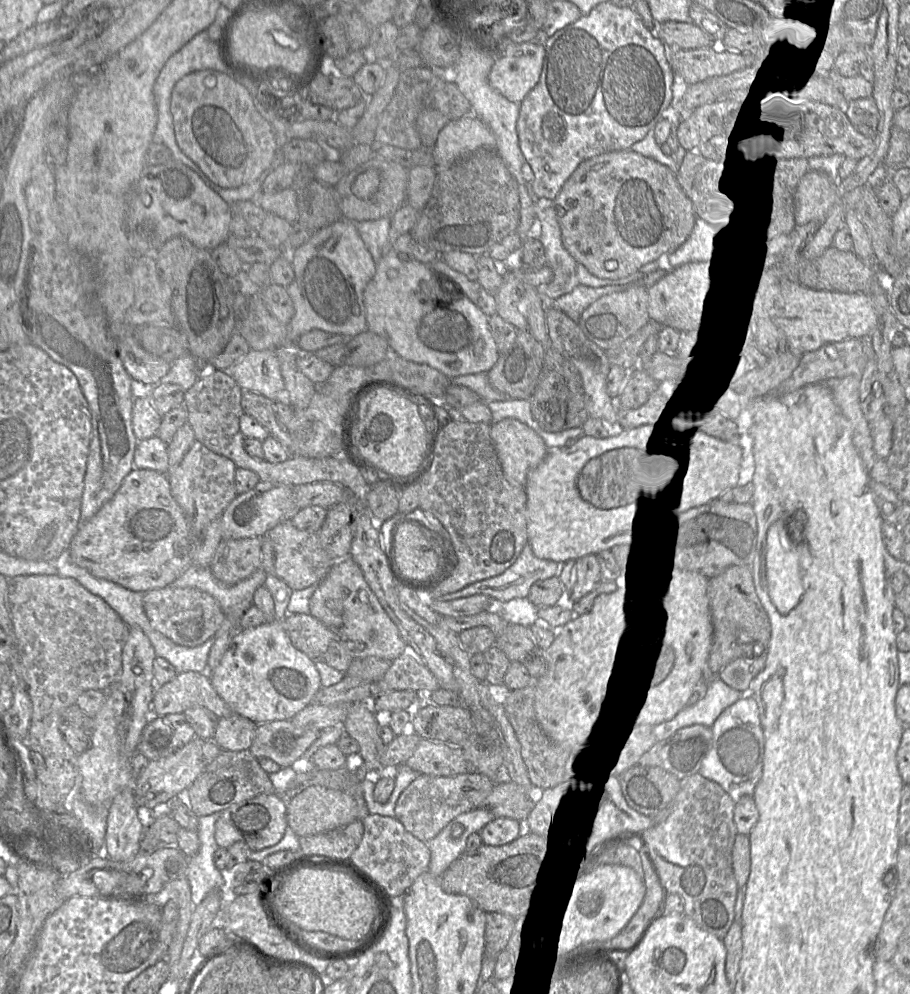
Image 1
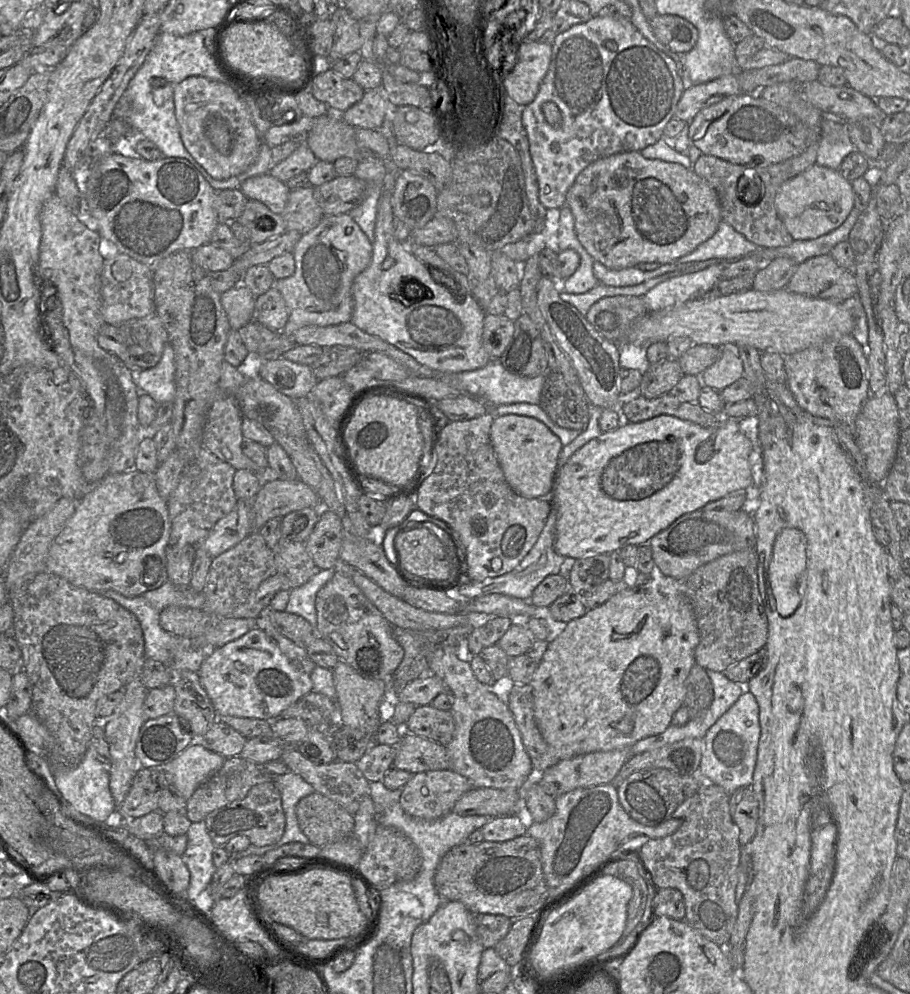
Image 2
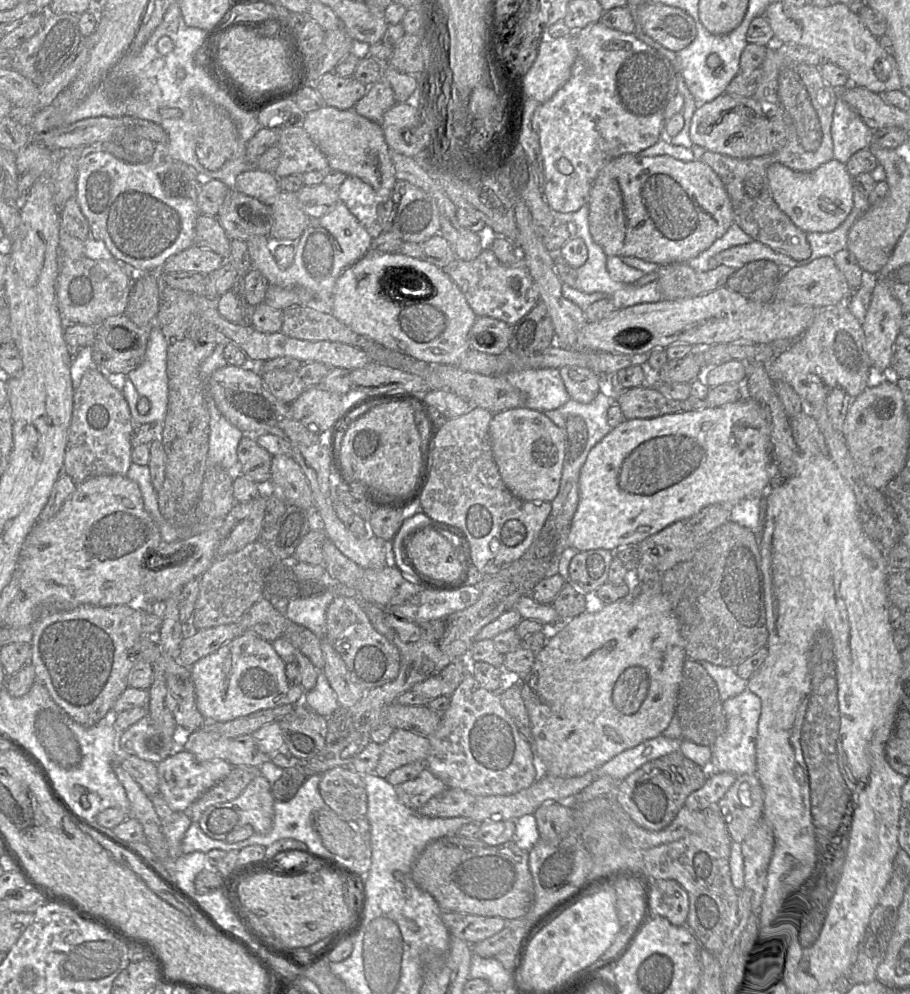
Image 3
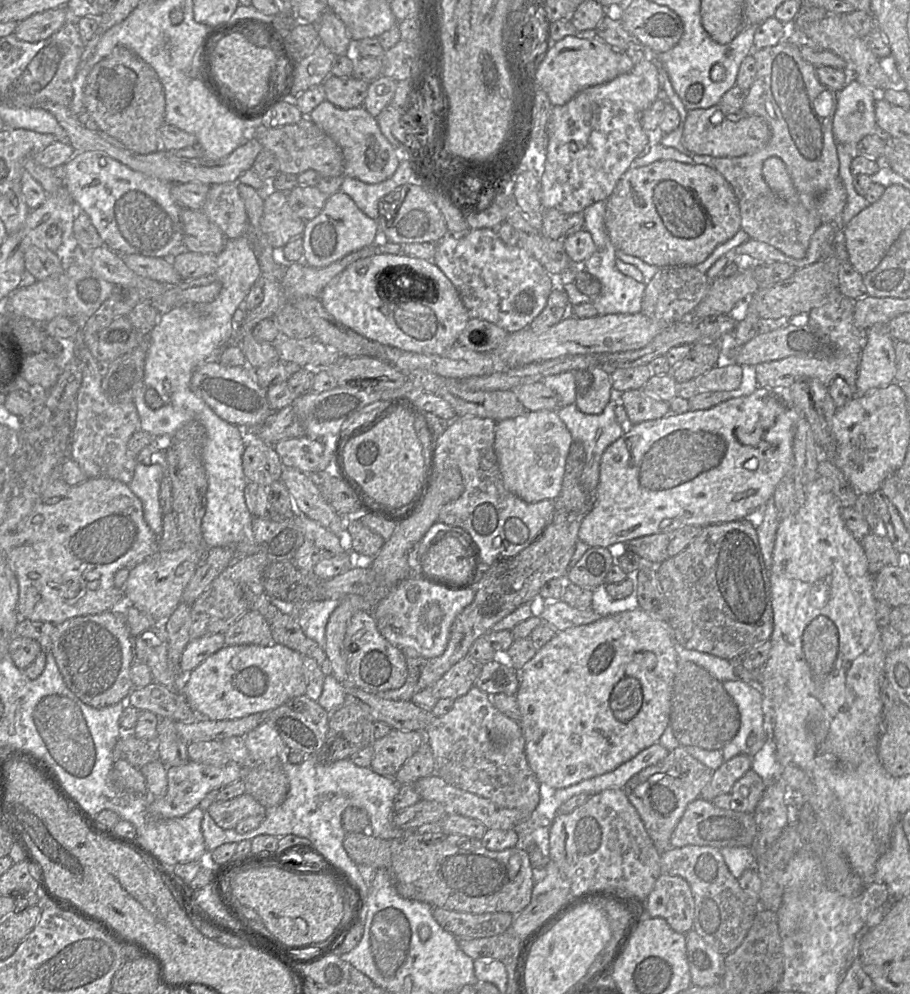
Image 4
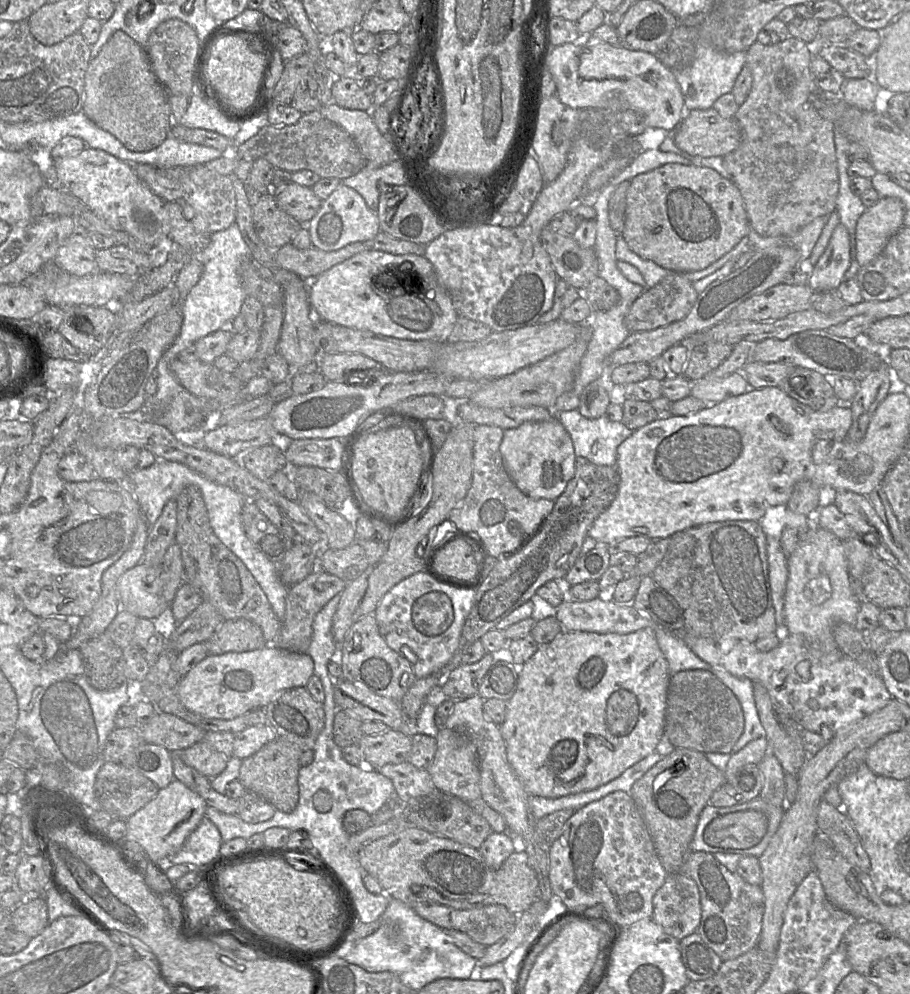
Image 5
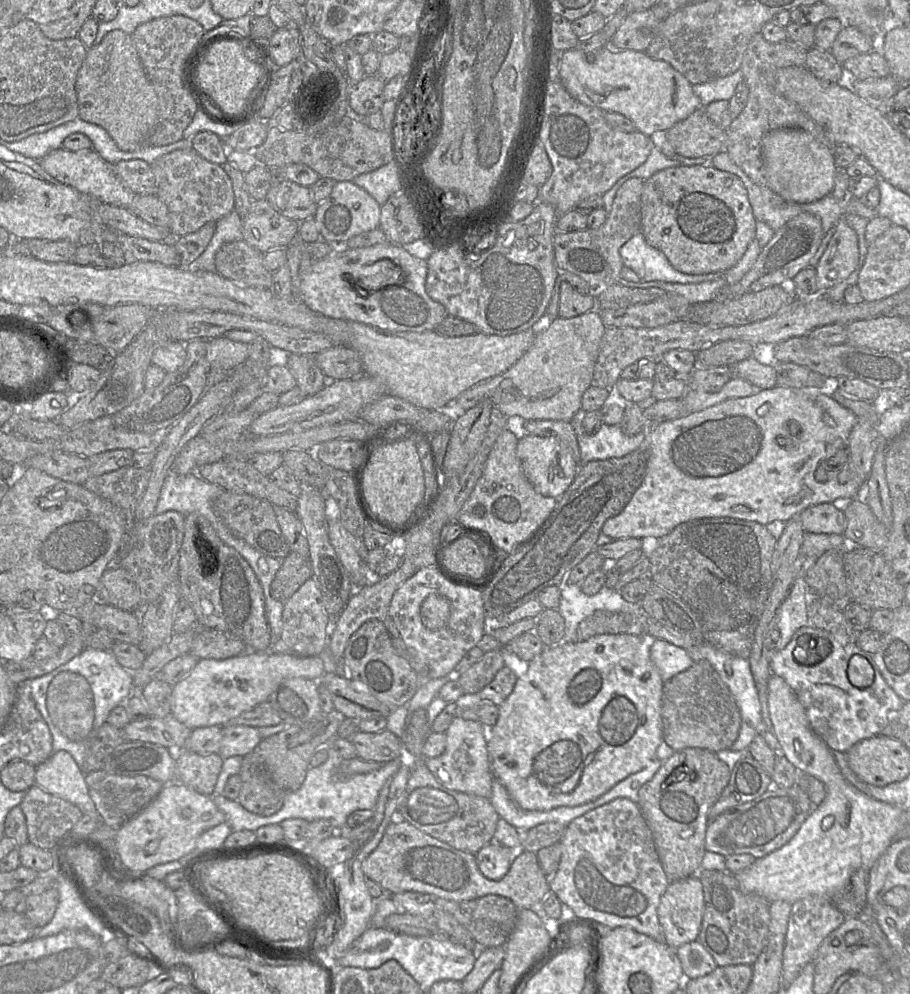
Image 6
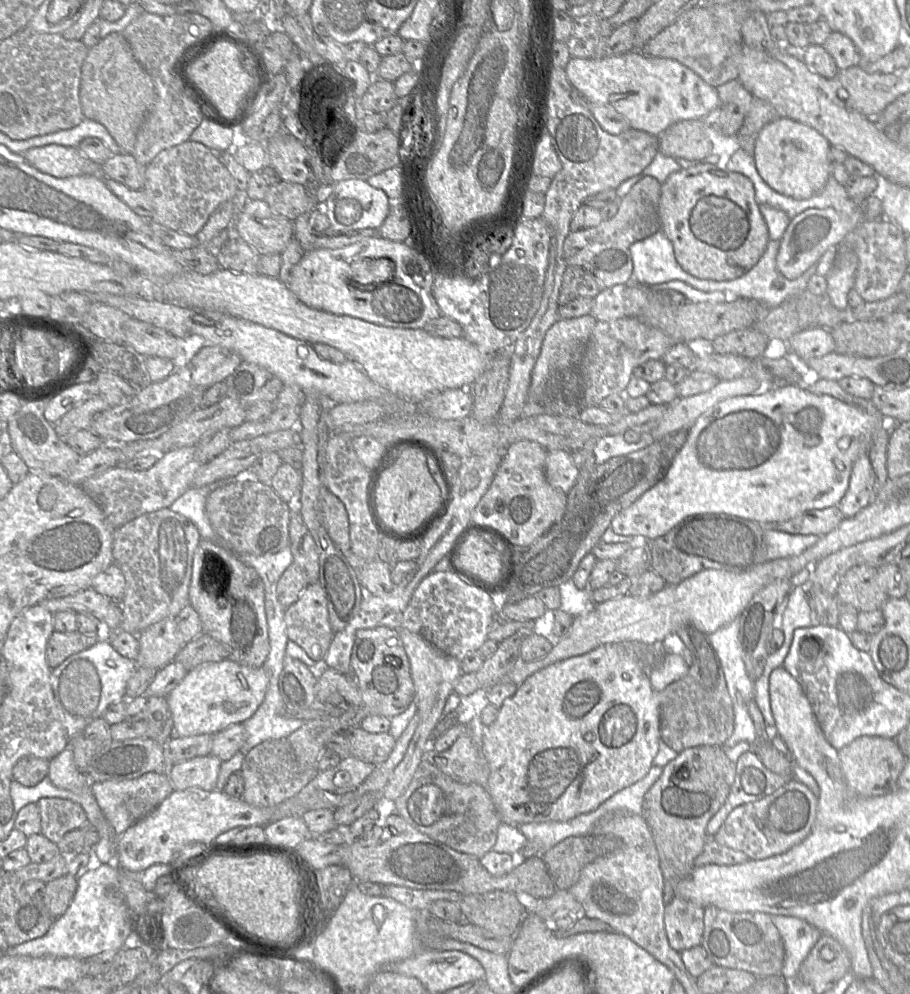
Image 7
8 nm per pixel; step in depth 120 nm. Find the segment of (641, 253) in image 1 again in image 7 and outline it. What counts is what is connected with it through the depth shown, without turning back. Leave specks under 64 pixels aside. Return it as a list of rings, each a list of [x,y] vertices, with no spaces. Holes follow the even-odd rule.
[[[699,164],[671,173],[661,185],[658,213],[661,230],[671,240],[678,264],[699,279],[730,281],[743,276],[757,264],[769,242],[752,181],[741,173],[720,170],[714,164]]]

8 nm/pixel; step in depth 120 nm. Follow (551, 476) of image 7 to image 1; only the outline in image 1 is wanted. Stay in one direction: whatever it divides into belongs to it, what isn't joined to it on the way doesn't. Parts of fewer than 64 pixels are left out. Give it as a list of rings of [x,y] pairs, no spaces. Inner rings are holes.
[[[514,418],[491,423],[490,436],[505,478],[513,485],[524,487],[528,473],[549,452],[545,442],[534,430]]]

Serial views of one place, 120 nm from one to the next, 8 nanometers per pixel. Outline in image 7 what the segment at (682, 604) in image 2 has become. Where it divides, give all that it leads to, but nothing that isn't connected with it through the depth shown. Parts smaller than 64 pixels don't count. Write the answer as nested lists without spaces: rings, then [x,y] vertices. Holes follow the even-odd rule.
[[[632,643],[603,644],[587,653],[558,661],[535,672],[518,686],[514,695],[503,701],[498,717],[485,728],[483,734],[482,753],[489,767],[485,788],[503,822],[518,826],[531,822],[567,821],[594,811],[613,794],[644,777],[653,766],[660,740],[659,692],[651,686],[649,675],[634,653]]]

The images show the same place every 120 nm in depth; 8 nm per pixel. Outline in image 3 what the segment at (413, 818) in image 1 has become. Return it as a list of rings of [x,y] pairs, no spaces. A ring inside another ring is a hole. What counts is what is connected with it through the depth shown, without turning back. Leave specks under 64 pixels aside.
[[[426,767],[415,779],[396,786],[396,792],[406,807],[418,810],[447,788],[447,785]]]

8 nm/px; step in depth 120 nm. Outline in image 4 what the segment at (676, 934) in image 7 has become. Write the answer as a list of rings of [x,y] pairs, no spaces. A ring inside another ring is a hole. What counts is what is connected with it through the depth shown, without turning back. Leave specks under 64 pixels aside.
[[[661,874],[646,899],[646,915],[660,917],[676,932],[686,934],[693,927],[695,903],[689,883],[680,876]]]

